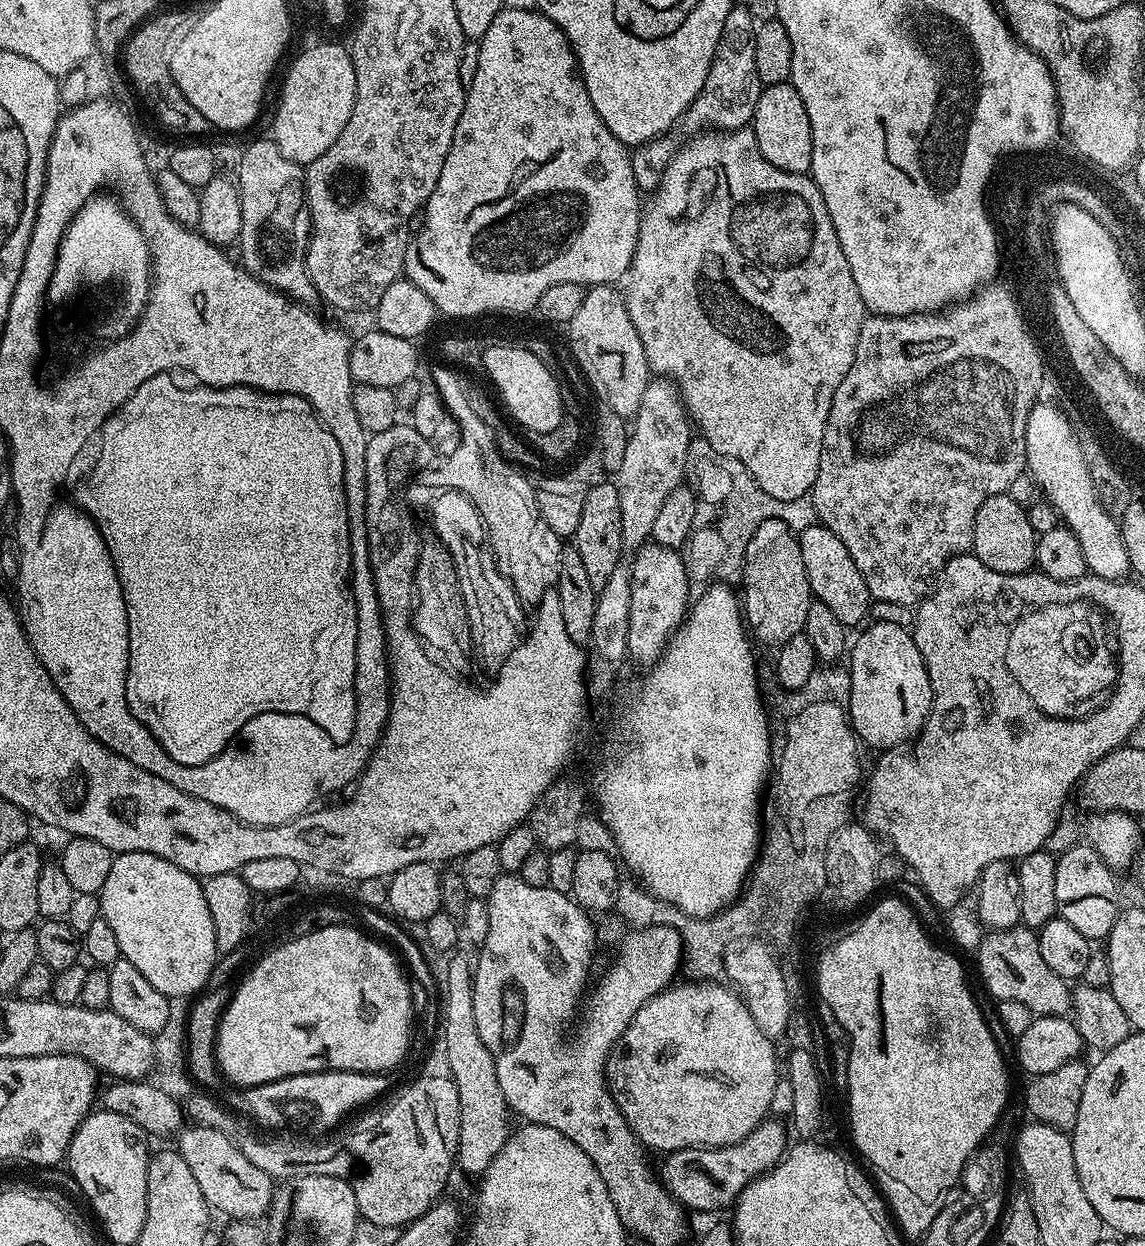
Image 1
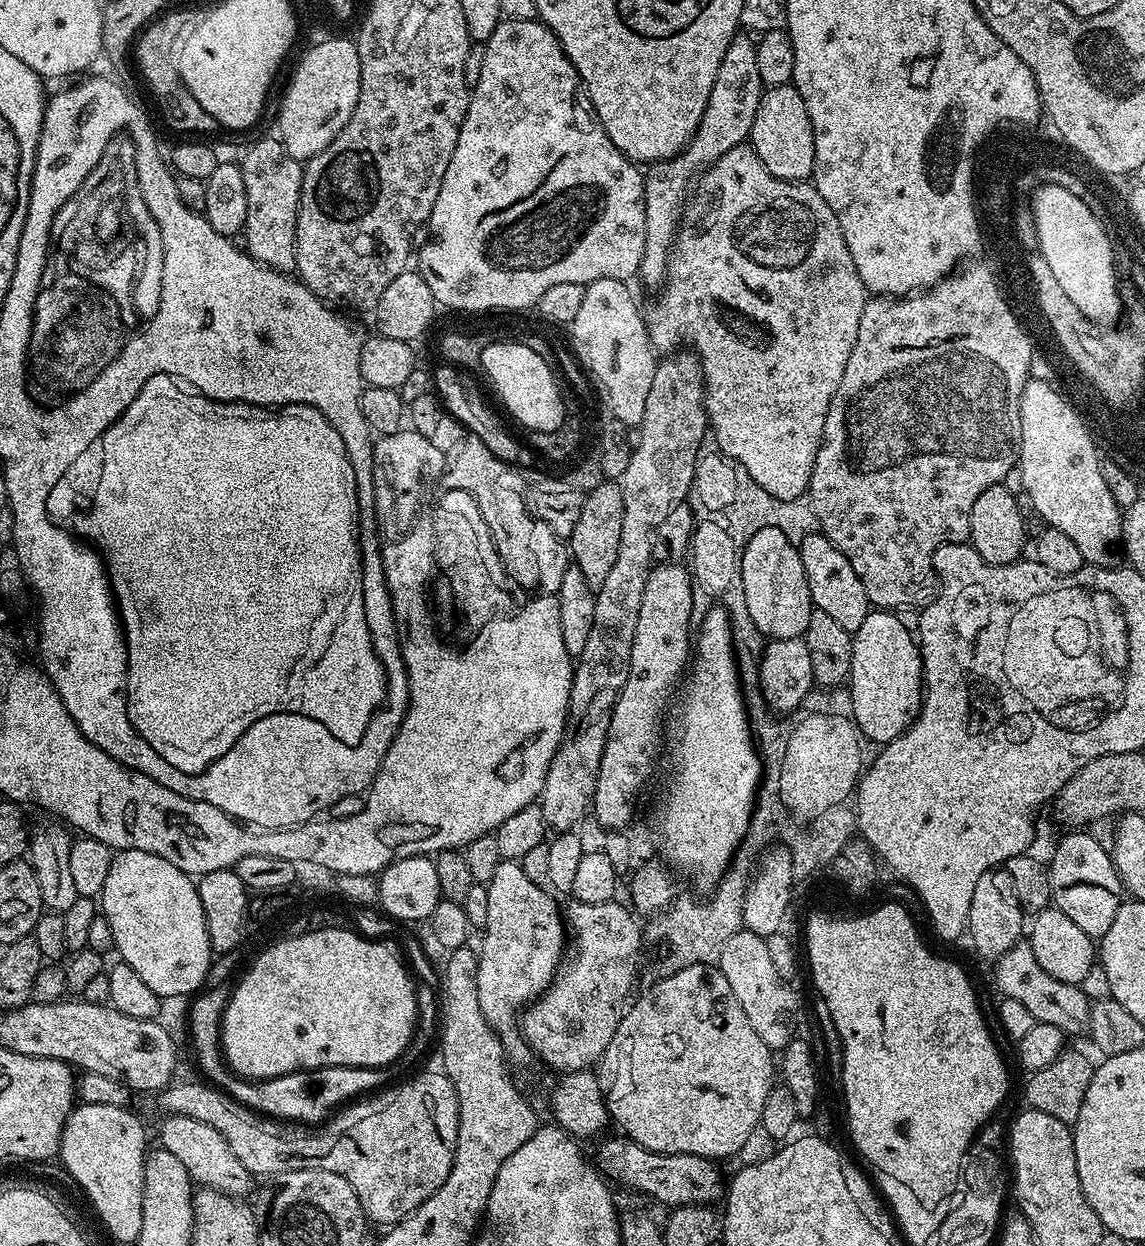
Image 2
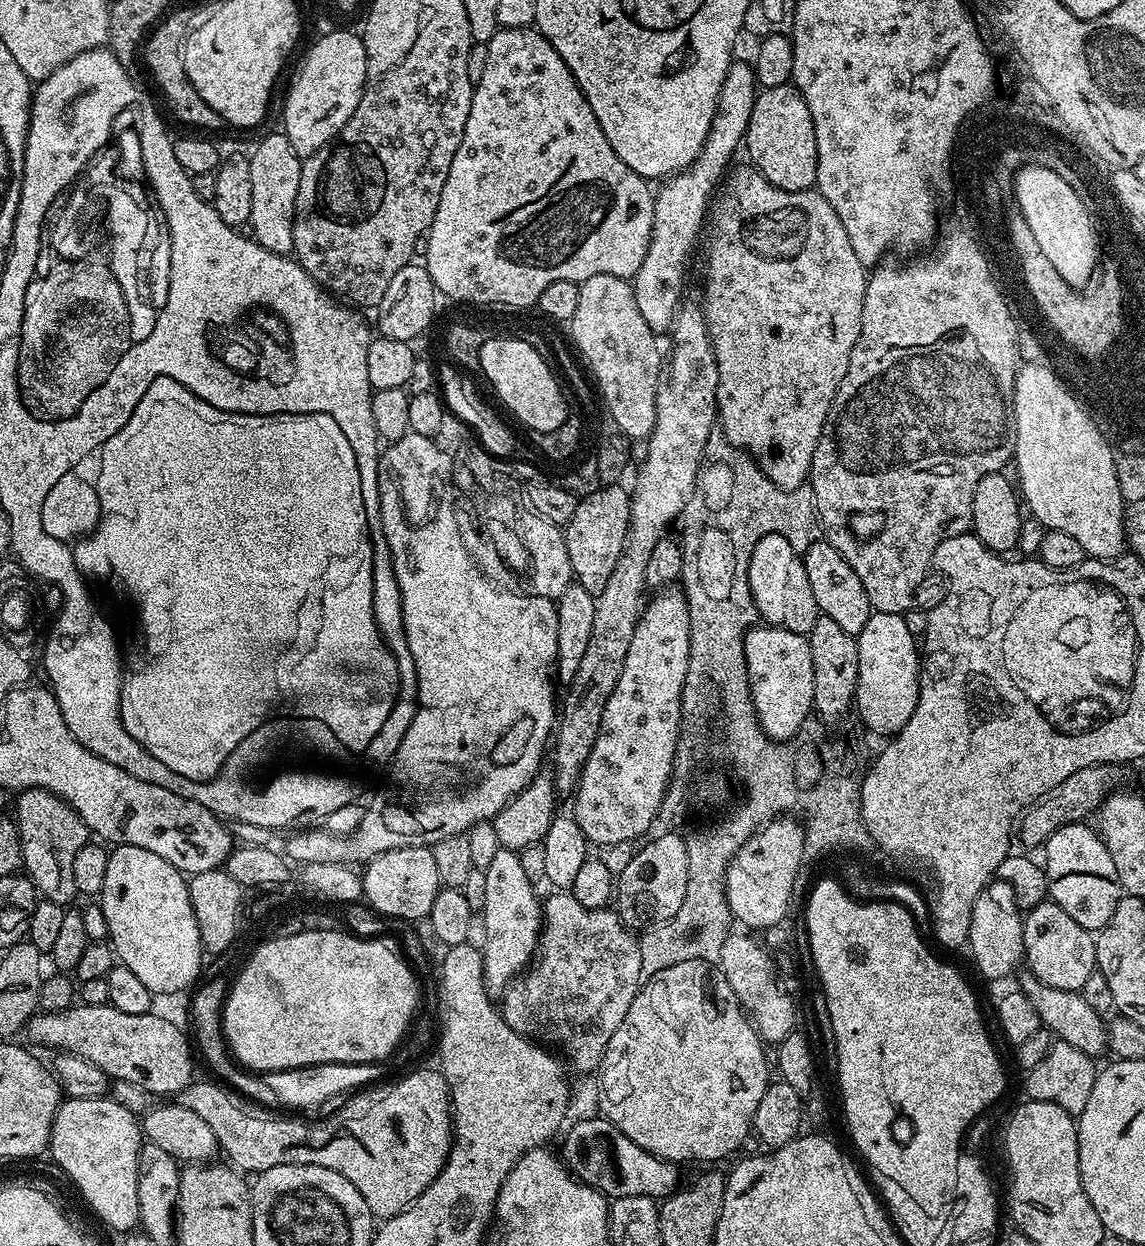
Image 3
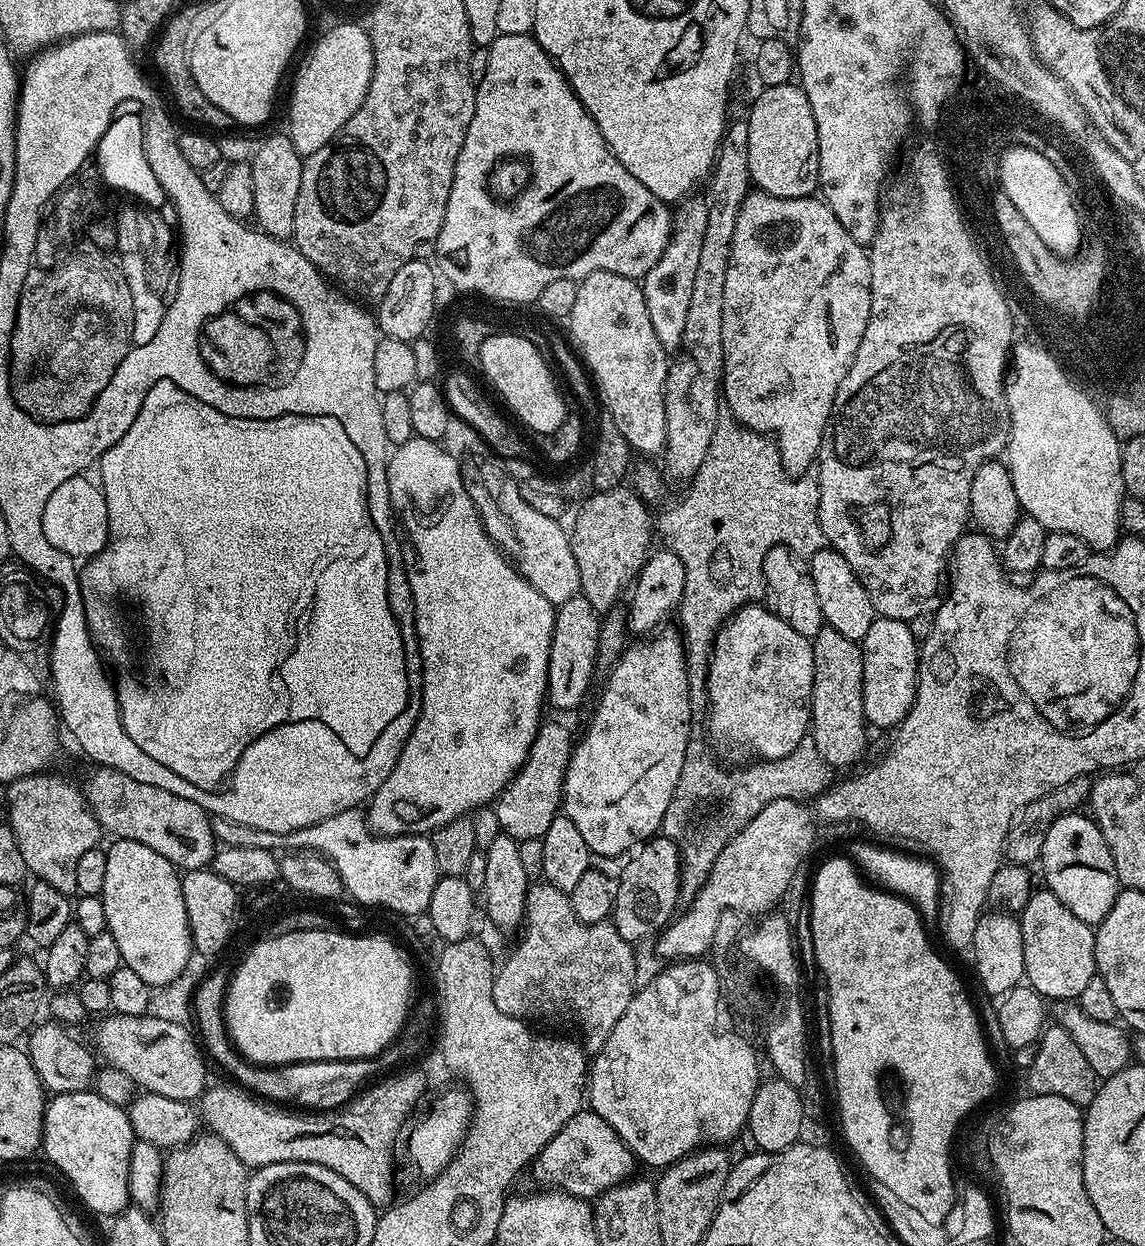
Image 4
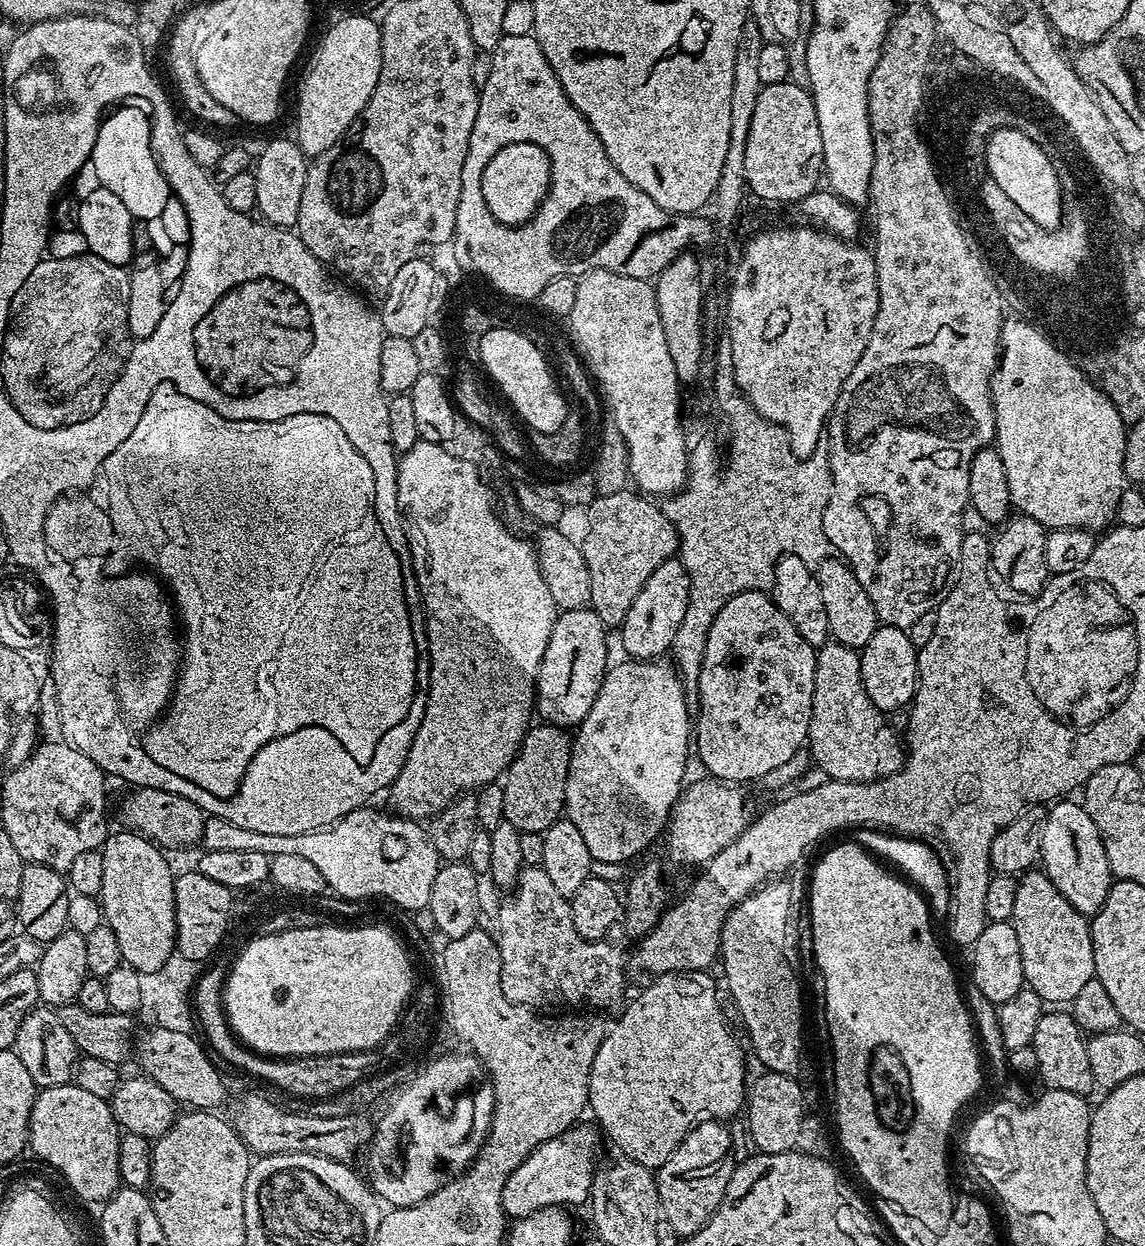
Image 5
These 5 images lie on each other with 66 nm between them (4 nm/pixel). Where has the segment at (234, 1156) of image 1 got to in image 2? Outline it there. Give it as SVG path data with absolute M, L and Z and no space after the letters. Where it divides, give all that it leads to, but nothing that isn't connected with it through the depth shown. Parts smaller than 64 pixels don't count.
M169 1115L161 1120L159 1147L170 1150L170 1154L174 1154L174 1158L178 1158L178 1162L182 1162L182 1166L186 1166L186 1170L197 1185L225 1192L228 1196L247 1197L244 1195L251 1190L254 1177L251 1172L246 1170L246 1166L242 1166L242 1162L238 1162L238 1158L234 1158L230 1146L226 1146L226 1138L222 1138L222 1134L218 1134L218 1130L214 1130L214 1126L206 1126L206 1122L197 1122L195 1118L185 1116Z

